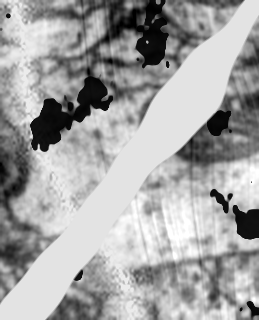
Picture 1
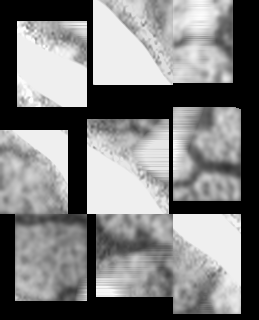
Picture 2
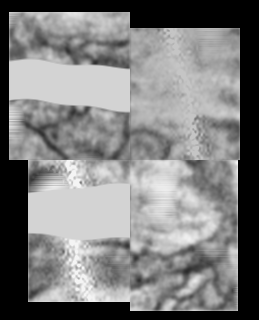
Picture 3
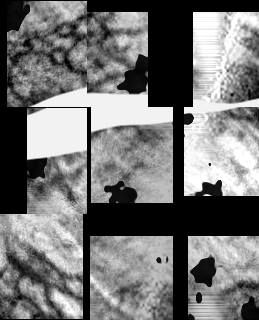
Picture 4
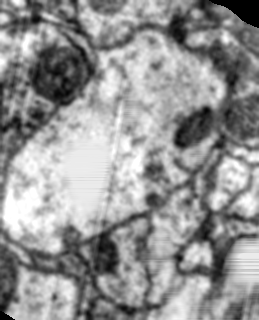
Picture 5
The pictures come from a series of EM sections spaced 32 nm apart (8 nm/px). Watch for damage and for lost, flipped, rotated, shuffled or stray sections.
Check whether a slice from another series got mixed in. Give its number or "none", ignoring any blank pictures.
2

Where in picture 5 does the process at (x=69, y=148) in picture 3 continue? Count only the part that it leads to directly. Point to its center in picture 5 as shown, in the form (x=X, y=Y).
(x=116, y=261)

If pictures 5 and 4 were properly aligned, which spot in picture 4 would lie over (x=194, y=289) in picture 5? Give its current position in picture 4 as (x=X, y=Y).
(x=60, y=10)

